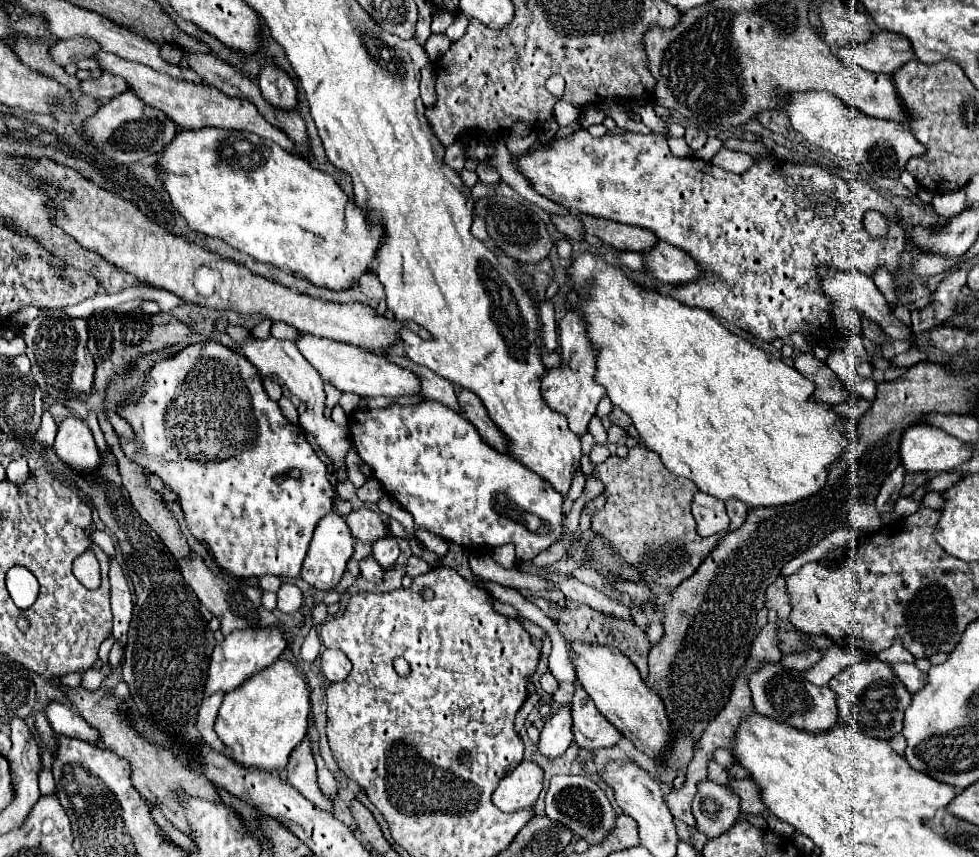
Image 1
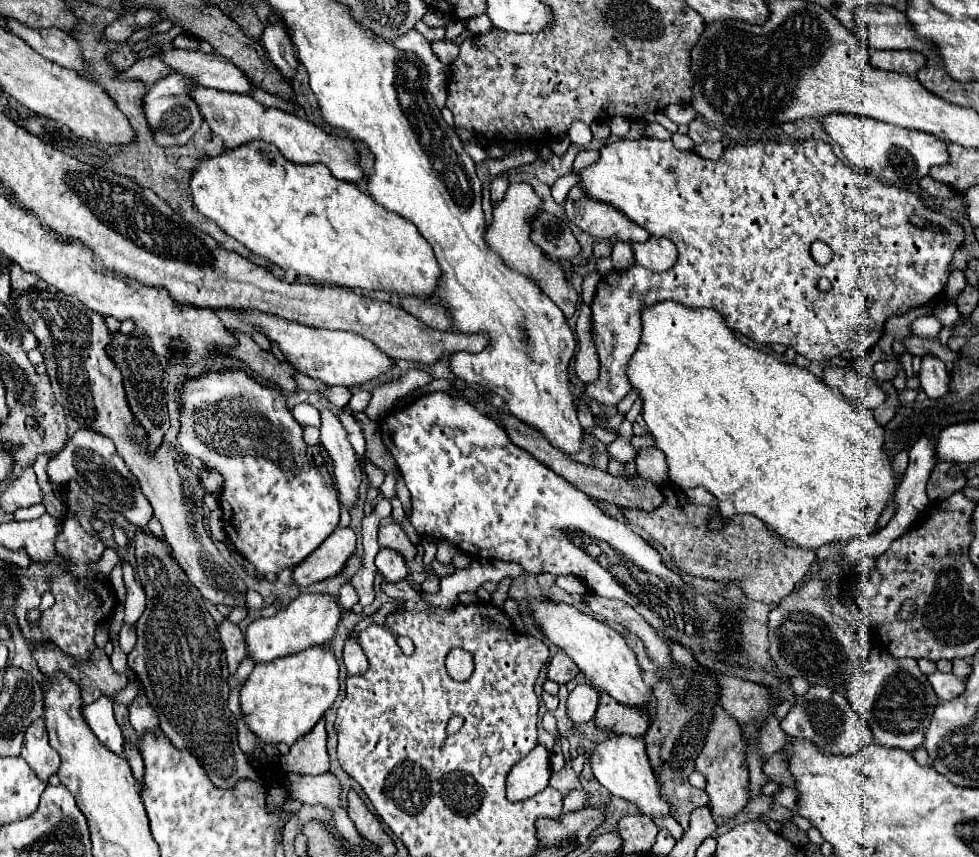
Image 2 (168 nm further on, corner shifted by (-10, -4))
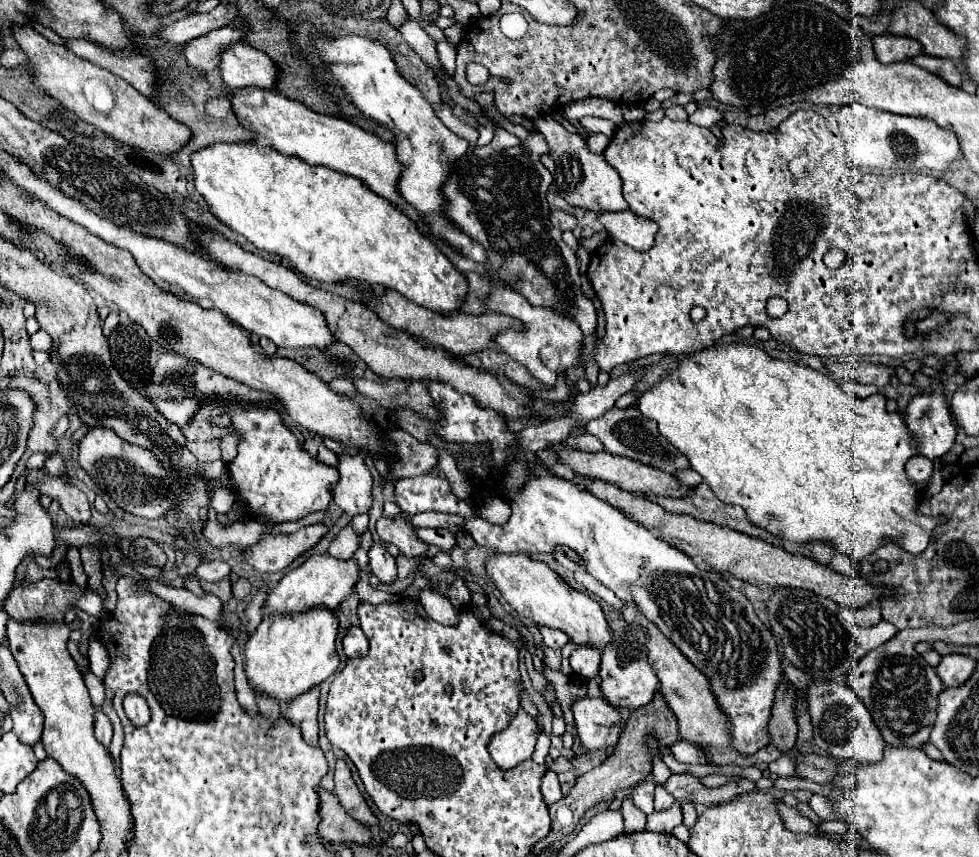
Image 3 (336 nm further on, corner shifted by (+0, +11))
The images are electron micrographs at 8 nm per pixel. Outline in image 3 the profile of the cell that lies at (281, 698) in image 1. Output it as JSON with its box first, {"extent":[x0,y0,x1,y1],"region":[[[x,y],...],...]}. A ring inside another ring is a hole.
{"extent":[245,606,339,704],"region":[[[325,606],[309,608],[299,614],[275,614],[275,616],[263,616],[261,624],[257,630],[249,636],[245,644],[245,674],[247,680],[263,694],[277,698],[281,704],[291,702],[295,696],[307,692],[309,688],[321,684],[327,680],[339,666],[339,656],[337,656],[337,632],[339,632],[339,620],[335,618],[333,610]]]}

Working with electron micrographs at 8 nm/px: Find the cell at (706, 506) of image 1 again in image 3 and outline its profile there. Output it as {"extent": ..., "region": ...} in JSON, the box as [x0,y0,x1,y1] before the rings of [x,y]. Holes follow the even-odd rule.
{"extent":[675,470,703,486],"region":[[[685,470],[685,472],[679,472],[679,474],[675,474],[683,484],[687,484],[687,486],[699,486],[701,482],[703,482],[703,478],[695,472],[695,470]]]}

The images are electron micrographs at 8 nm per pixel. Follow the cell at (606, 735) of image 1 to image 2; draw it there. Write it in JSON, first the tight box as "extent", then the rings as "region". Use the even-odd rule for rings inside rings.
{"extent":[595,695,651,737],"region":[[[601,695],[595,713],[595,725],[605,733],[643,737],[651,723],[649,715],[643,715],[643,711],[631,711],[629,707],[615,703],[615,699],[609,695]]]}

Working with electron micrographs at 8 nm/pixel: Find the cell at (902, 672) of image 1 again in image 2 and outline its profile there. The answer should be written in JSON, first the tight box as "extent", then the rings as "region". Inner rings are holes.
{"extent":[927,671,963,699],"region":[[[935,671],[935,673],[927,675],[927,679],[939,699],[955,699],[955,695],[963,693],[963,679],[955,677],[953,673]]]}

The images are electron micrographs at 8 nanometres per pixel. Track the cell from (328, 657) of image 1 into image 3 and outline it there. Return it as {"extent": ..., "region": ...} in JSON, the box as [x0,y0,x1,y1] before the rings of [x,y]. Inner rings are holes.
{"extent":[343,626,369,658],"region":[[[357,626],[349,628],[347,636],[343,638],[343,650],[345,650],[345,654],[349,658],[351,656],[367,656],[367,652],[369,652],[369,640],[363,634],[361,628],[357,628]]]}

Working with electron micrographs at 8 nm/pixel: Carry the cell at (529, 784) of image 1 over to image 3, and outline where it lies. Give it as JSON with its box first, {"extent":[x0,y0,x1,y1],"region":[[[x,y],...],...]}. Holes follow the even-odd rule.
{"extent":[489,708,537,768],"region":[[[519,708],[507,728],[493,734],[489,740],[489,754],[499,768],[513,768],[533,756],[537,734],[537,722]]]}

